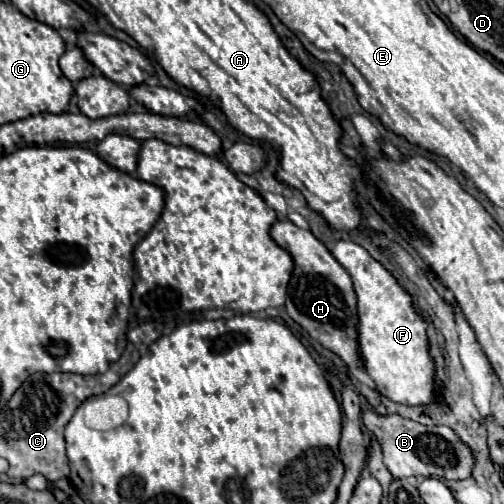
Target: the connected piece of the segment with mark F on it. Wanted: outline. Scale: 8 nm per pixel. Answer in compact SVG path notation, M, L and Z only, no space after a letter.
M336 241L330 249L348 271L358 299L358 353L376 389L394 403L428 405L434 401L434 363L428 357L426 321L414 311L410 295L370 253L354 241Z

